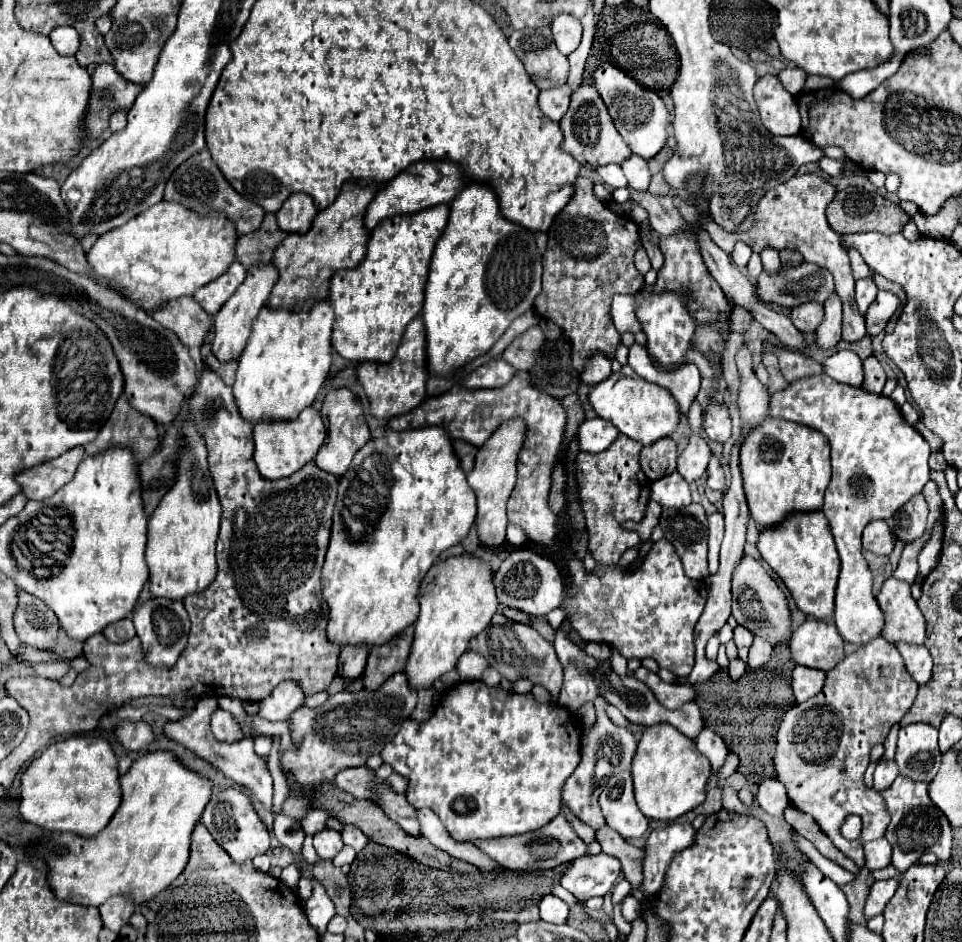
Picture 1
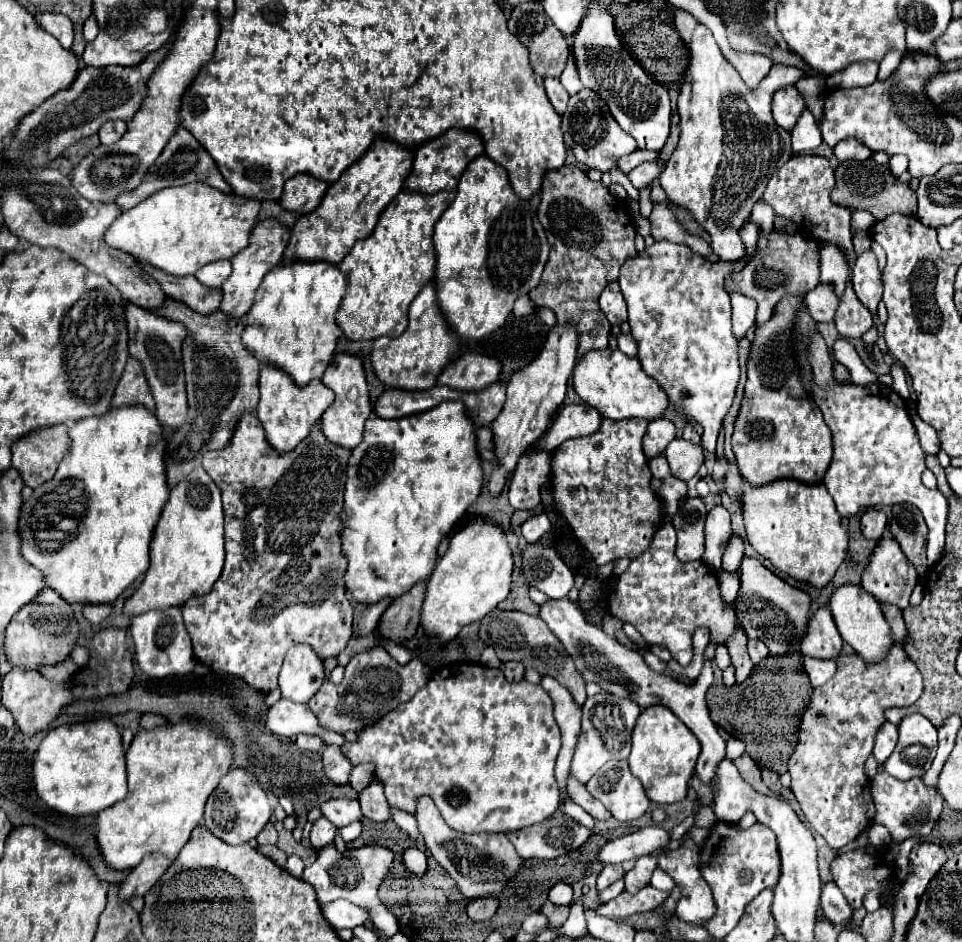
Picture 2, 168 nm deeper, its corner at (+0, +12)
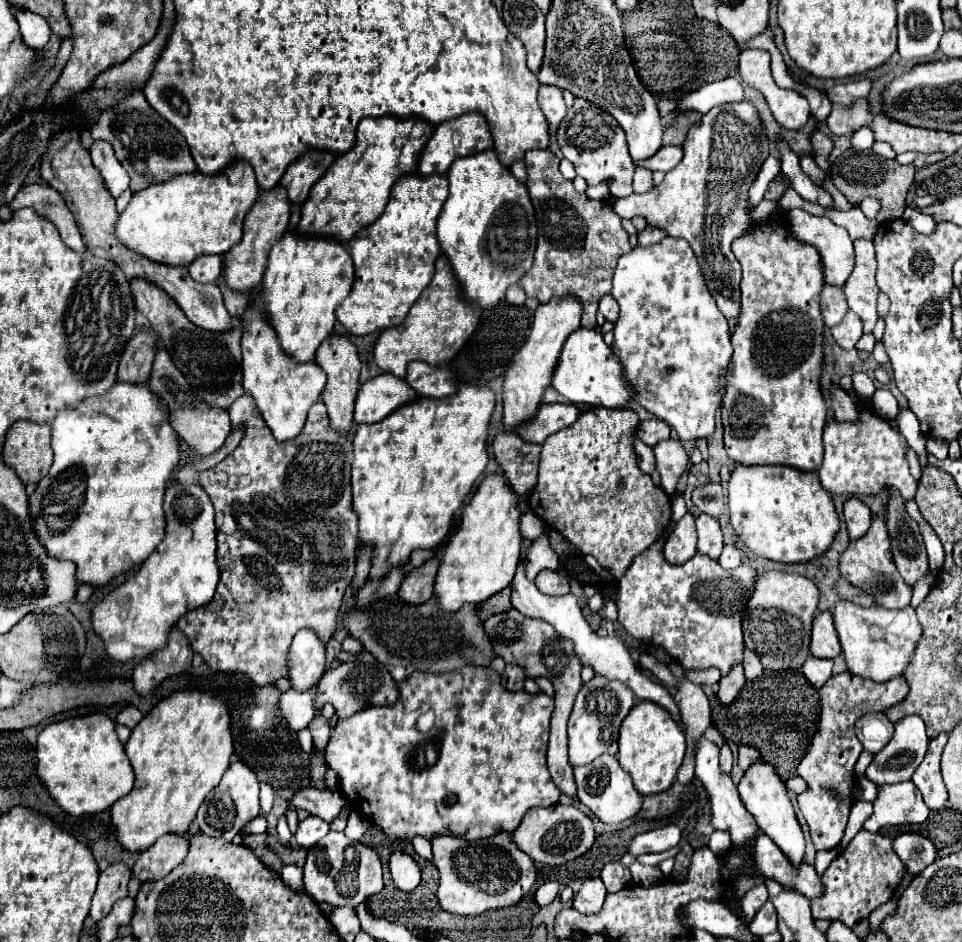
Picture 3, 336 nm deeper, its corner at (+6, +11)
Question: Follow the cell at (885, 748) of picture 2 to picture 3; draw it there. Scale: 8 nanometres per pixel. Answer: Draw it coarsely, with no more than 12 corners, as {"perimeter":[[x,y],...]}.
{"perimeter":[[884,712],[856,720],[856,736],[870,754],[880,752],[894,736]]}

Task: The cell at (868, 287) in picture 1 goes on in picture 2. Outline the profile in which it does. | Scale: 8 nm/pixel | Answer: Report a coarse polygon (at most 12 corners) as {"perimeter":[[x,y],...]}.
{"perimeter":[[876,255],[856,259],[852,283],[858,299],[876,315],[882,275]]}

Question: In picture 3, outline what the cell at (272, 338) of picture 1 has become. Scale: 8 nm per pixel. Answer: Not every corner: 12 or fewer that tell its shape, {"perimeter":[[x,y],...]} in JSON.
{"perimeter":[[288,230],[260,298],[282,348],[314,358],[350,294],[346,242]]}

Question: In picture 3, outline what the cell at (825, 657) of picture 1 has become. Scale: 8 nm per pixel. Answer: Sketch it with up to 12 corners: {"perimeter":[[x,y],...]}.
{"perimeter":[[820,612],[812,626],[810,652],[836,658],[840,640],[832,612]]}

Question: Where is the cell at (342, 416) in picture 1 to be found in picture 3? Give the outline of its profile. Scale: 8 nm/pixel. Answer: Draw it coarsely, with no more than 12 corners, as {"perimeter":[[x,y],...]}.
{"perimeter":[[346,334],[316,350],[322,400],[338,432],[354,426],[360,358]]}

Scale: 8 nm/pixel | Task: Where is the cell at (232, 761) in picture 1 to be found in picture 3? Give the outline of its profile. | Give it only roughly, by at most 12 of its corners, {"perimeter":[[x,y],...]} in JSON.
{"perimeter":[[126,704],[118,710],[116,722],[128,728],[142,720],[136,706]]}

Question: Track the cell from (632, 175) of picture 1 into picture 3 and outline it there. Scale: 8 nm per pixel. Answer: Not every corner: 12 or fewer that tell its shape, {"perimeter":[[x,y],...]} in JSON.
{"perimeter":[[638,166],[634,172],[634,192],[654,188],[652,170]]}

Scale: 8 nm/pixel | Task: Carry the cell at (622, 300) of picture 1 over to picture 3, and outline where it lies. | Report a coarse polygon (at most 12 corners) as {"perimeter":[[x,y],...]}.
{"perimeter":[[610,294],[600,300],[600,312],[616,322],[618,304]]}

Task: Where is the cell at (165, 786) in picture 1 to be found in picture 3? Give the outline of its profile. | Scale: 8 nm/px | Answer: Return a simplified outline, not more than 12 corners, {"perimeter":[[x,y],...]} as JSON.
{"perimeter":[[162,698],[132,730],[112,806],[142,852],[186,832],[230,766],[228,704]]}

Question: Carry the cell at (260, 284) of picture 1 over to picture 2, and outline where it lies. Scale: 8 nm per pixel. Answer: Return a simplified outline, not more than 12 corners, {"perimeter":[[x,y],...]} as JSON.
{"perimeter":[[260,221],[232,259],[220,311],[244,317],[264,275],[282,261],[290,231]]}

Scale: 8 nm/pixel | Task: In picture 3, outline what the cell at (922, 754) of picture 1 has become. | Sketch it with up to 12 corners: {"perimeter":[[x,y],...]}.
{"perimeter":[[920,716],[896,722],[866,778],[878,786],[910,780],[928,748]]}

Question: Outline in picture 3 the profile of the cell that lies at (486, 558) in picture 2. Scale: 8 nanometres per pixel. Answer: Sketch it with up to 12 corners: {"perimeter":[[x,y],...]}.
{"perimeter":[[486,476],[450,538],[434,594],[446,612],[512,582],[518,494]]}

